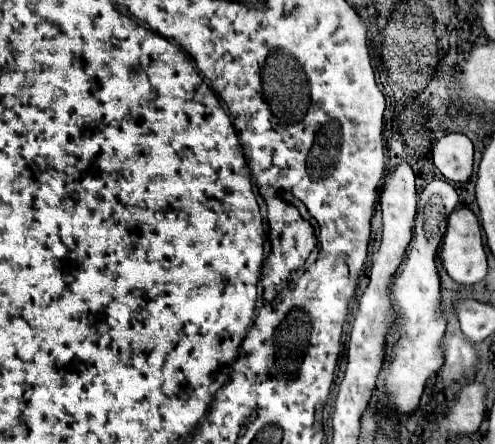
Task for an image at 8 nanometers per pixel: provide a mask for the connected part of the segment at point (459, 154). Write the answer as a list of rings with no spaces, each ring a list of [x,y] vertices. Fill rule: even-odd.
[[[446,134],[432,148],[432,160],[434,160],[434,164],[440,164],[440,172],[446,180],[450,180],[450,182],[468,182],[473,173],[474,146],[464,134]]]

